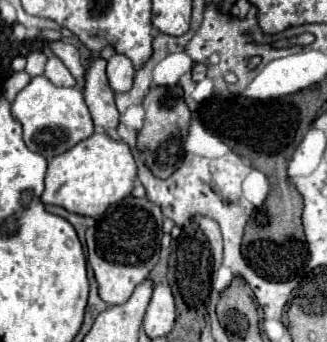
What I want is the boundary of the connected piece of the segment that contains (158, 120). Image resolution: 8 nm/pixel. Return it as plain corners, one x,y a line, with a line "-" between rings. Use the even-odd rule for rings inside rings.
179,85
153,87
143,99
143,109
145,109
145,123
143,129
137,133
137,149
145,155
145,165
149,167
149,171
159,179
167,179
183,163
185,157
183,143
187,139
191,111
185,103
183,89

